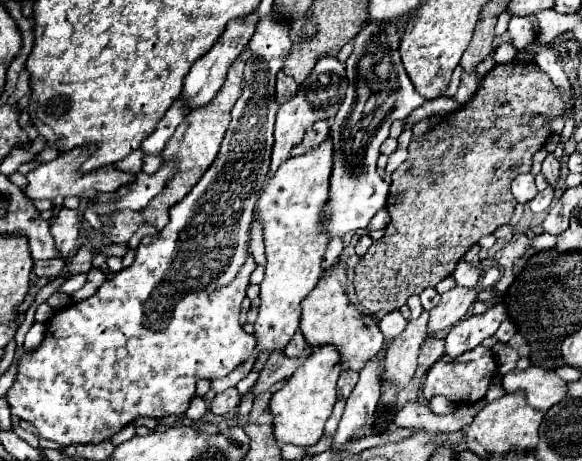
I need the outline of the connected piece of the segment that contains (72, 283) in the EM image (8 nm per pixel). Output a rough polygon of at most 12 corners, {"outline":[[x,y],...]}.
{"outline":[[86,274],[68,278],[60,292],[74,294],[86,284]]}

